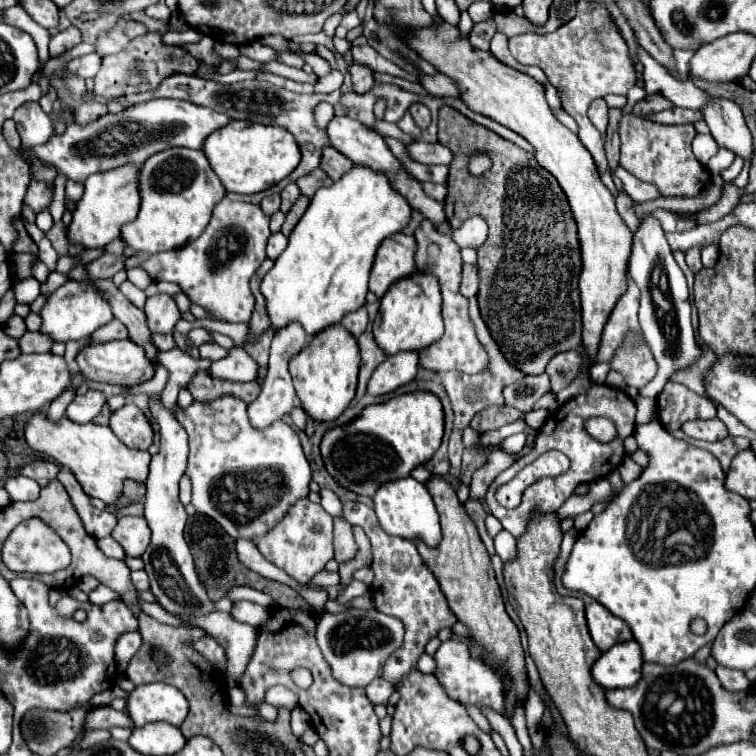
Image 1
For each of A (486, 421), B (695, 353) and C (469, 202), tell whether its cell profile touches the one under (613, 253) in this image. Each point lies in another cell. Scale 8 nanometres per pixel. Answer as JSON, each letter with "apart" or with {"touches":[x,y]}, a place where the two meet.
{"A":"apart","B":{"touches":[631,247]},"C":{"touches":[578,237]}}

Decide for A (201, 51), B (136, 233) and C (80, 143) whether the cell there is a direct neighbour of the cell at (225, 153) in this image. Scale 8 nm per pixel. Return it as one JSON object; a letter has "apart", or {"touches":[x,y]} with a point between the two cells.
{"A":"apart","B":{"touches":[214,172]},"C":{"touches":[212,132]}}

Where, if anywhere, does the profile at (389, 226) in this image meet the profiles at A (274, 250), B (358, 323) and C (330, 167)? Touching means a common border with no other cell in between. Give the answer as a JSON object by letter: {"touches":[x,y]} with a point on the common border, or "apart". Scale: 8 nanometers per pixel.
{"A":{"touches":[284,248]},"B":{"touches":[351,311]},"C":{"touches":[343,173]}}

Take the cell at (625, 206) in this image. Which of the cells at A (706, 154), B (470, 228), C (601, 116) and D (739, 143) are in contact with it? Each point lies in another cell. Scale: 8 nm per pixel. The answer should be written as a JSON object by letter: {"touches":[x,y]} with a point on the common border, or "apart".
{"A":"apart","B":"apart","C":"apart","D":"apart"}

